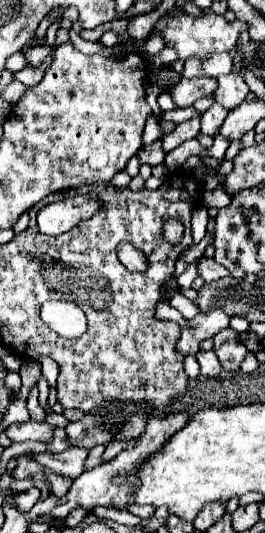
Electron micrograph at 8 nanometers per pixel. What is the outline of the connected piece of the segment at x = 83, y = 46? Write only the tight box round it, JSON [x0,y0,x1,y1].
[69,28,103,54]

